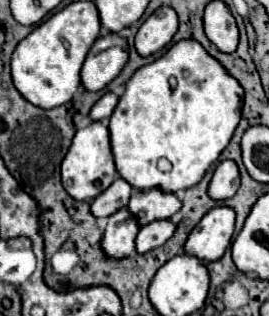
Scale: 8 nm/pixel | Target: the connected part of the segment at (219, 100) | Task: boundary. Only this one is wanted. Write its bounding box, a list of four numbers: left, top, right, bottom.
[109,39,241,193]

